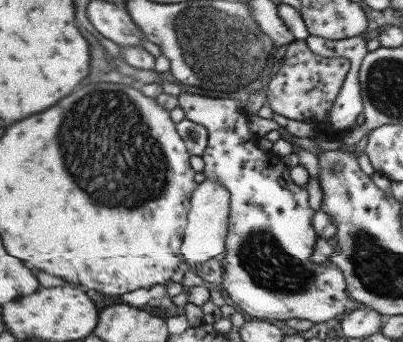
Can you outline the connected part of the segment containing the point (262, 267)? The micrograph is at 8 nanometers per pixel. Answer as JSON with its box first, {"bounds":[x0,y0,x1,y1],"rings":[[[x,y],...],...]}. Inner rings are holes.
{"bounds":[178,92,365,324],"rings":[[[189,92],[179,94],[178,101],[185,117],[203,125],[209,132],[207,149],[201,155],[205,164],[203,174],[206,178],[221,182],[230,191],[229,234],[225,239],[226,251],[223,257],[225,275],[220,284],[227,291],[228,302],[246,311],[253,319],[285,322],[298,318],[307,319],[313,324],[326,323],[337,315],[363,308],[365,305],[351,298],[347,292],[345,276],[339,268],[329,261],[323,265],[316,265],[312,261],[318,237],[312,225],[316,211],[309,206],[309,193],[306,187],[293,182],[289,175],[290,168],[279,155],[257,147],[259,136],[249,128],[249,117],[242,109],[242,101]]]}

